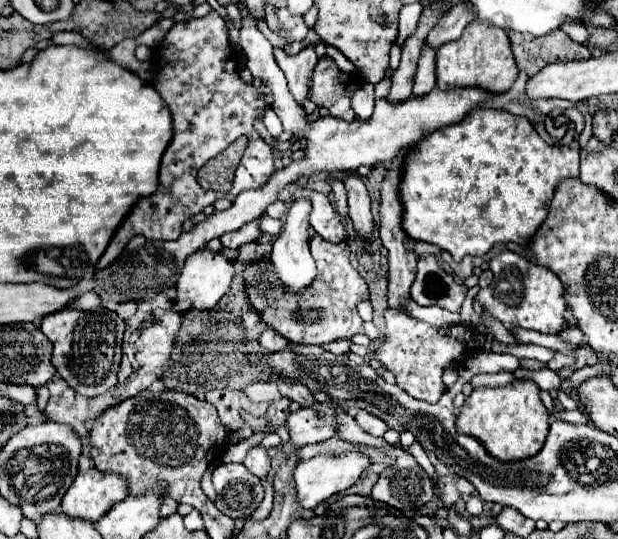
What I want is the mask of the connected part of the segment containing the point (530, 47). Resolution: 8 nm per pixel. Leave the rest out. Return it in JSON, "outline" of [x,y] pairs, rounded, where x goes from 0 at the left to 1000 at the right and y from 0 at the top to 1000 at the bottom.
{"outline":[[[822,56],[822,71],[828,82],[828,96],[838,126],[851,134],[858,145],[890,115],[951,111],[958,104],[958,96],[948,85],[932,82],[909,56],[896,56],[896,63],[890,67],[883,63],[877,71]]]}

